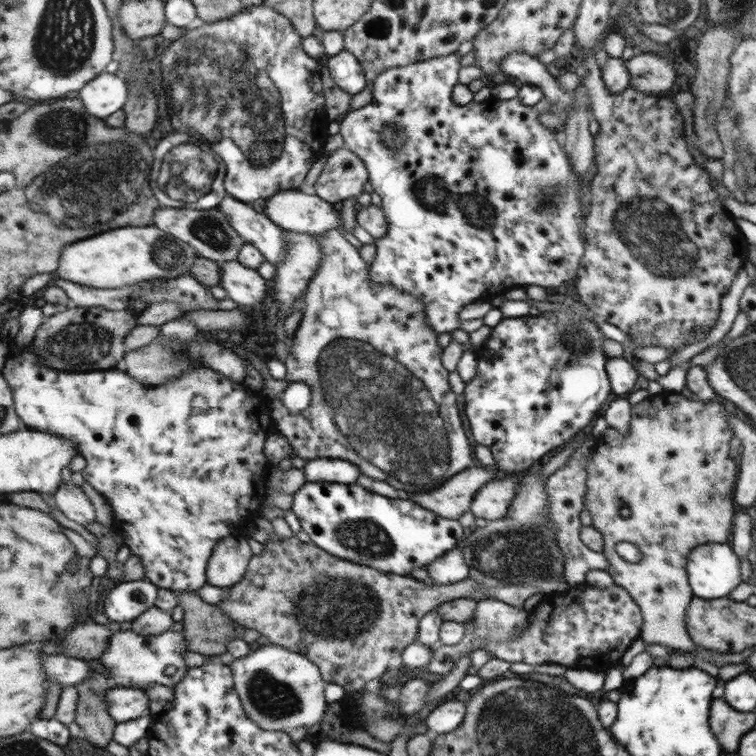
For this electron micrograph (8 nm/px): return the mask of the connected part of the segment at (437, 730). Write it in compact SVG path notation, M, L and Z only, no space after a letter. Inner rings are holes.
M445 700L443 703L439 703L429 711L425 718L428 732L433 735L454 732L462 724L466 712L467 708L464 708L462 702Z

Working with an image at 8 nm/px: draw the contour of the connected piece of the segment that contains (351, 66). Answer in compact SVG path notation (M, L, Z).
M344 49L334 56L327 57L325 75L335 82L335 85L346 94L359 94L369 84L366 72L359 59Z

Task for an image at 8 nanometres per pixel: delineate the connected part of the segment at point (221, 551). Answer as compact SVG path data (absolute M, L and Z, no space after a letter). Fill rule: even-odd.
M245 536L223 538L208 560L207 584L228 588L240 582L245 576L252 555Z

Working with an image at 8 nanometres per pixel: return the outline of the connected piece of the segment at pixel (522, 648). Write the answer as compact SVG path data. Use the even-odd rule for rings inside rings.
M587 584L576 585L566 592L544 593L544 598L529 613L529 625L521 634L515 634L508 640L479 640L475 618L465 622L463 639L454 646L440 644L433 649L433 659L427 664L434 674L448 674L462 655L468 655L475 649L484 649L492 656L510 662L522 662L530 667L544 664L556 664L566 668L587 668L594 666L606 672L618 664L618 656L642 634L643 615L639 603L621 586L610 588L590 587Z

